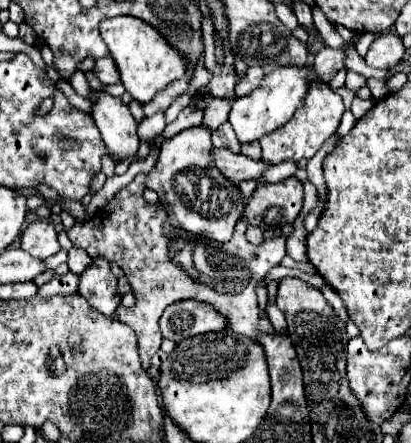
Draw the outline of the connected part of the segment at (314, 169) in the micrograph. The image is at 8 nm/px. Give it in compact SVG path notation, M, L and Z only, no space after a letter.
M333 136L333 138L329 138L329 142L325 142L325 146L307 162L307 178L309 178L309 182L313 182L315 184L315 188L317 188L317 192L321 194L321 200L325 202L327 200L327 188L325 188L325 180L323 180L323 170L321 170L321 164L323 164L323 158L335 148L335 144L337 144L337 140L339 140L339 136Z

